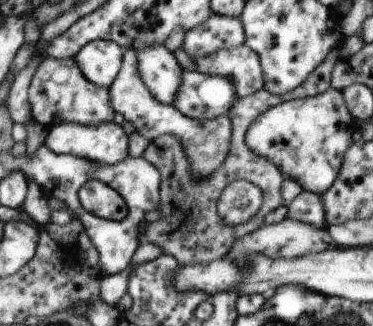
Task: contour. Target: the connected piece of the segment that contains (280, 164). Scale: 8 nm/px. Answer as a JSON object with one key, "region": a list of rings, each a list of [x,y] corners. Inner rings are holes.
{"region":[[[329,87],[325,93],[281,102],[261,113],[244,135],[245,145],[257,157],[271,161],[283,179],[295,181],[302,190],[322,194],[335,183],[339,163],[348,151],[351,115],[340,90]]]}

